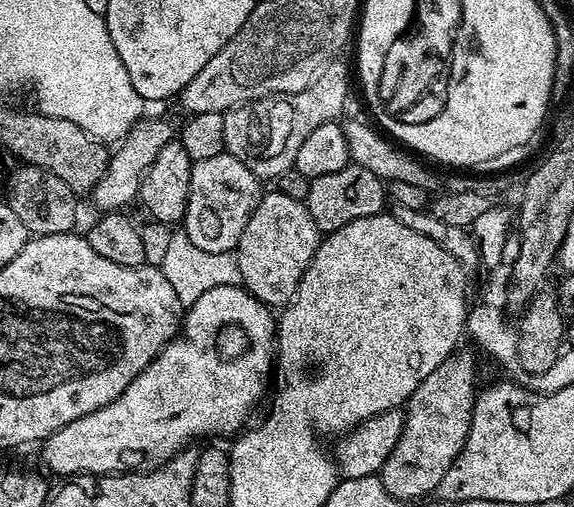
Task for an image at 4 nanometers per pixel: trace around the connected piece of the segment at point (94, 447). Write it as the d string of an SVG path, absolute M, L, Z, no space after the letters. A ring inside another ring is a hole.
M241 285L208 289L185 308L180 337L171 339L116 401L72 421L45 440L42 459L48 470L66 475L62 477L121 475L124 471L153 469L189 448L190 439L201 435L237 436L247 426L254 403L261 401L265 391L267 394L275 367L276 319L271 308Z

